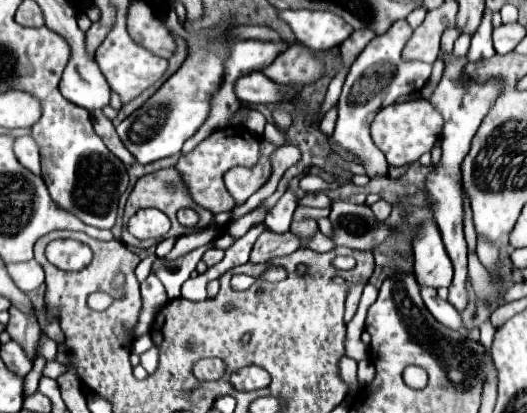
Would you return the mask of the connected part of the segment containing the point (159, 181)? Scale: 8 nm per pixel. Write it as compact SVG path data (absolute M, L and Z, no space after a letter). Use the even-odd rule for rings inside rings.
M167 167L167 169L161 169L161 171L155 171L155 173L151 173L151 175L141 177L141 179L137 181L137 185L133 187L133 191L131 191L129 199L127 199L127 205L125 205L125 215L123 215L123 243L125 243L125 245L147 249L152 245L156 245L156 241L154 239L139 240L133 237L131 233L127 233L127 229L125 229L127 221L129 221L129 219L131 219L131 217L133 217L133 215L141 209L141 207L157 207L157 209L161 209L161 211L163 211L163 213L171 219L173 227L171 227L169 237L183 237L183 235L189 235L189 233L197 233L199 229L209 227L209 225L213 223L213 217L215 217L211 211L207 211L205 207L197 205L197 203L191 199L189 191L187 191L187 185L183 183L183 177L181 177L181 173L179 173L175 167ZM167 183L173 183L173 187L167 187ZM181 207L191 207L191 209L195 209L195 211L199 213L201 221L197 223L197 227L187 229L187 227L183 227L183 225L179 225L179 223L177 223L177 217L175 217L175 215L177 215L177 211L179 211Z

